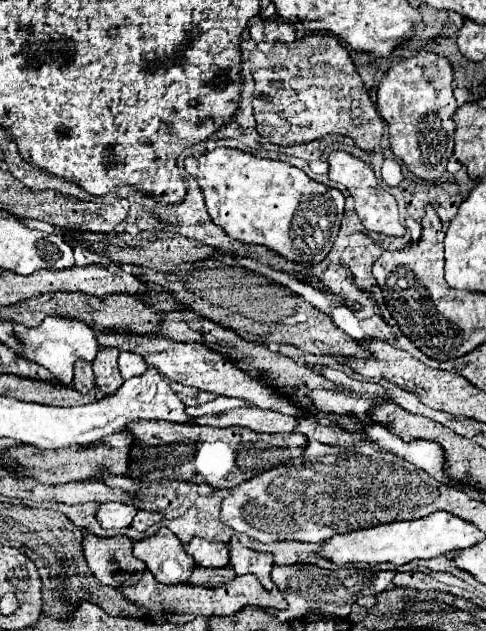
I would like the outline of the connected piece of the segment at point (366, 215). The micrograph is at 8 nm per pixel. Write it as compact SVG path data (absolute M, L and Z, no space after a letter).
M332 152L330 158L328 158L328 164L330 164L330 172L328 172L330 180L346 186L346 190L354 198L354 210L356 210L360 222L364 224L364 228L368 232L394 236L394 238L404 236L406 228L400 222L400 212L398 212L396 200L382 186L378 186L378 180L376 180L376 176L374 176L368 162L360 162L358 158L354 158L354 156L346 154L346 152Z

